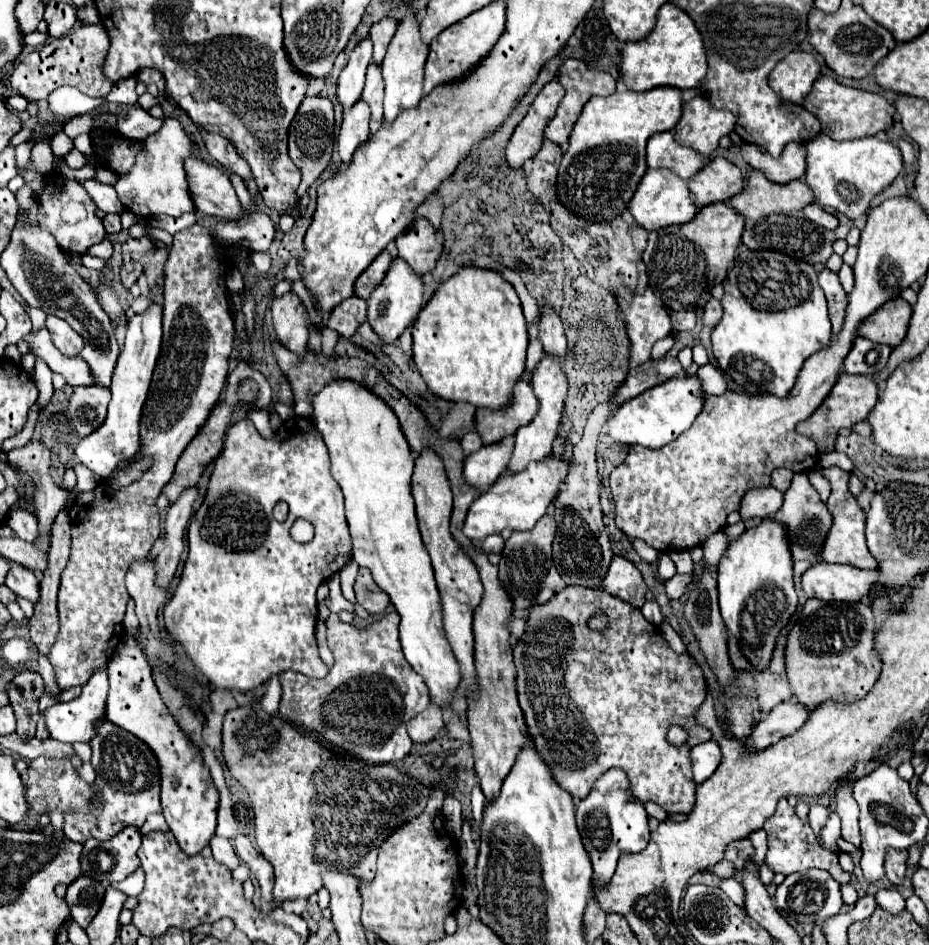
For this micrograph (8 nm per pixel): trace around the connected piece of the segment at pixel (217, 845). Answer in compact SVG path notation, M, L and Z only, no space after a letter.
M213 837L213 839L211 839L211 849L213 849L213 857L215 857L219 863L227 865L229 869L235 869L235 867L241 863L239 857L235 855L233 847L227 847L227 845L225 845L225 839L221 839L221 837Z

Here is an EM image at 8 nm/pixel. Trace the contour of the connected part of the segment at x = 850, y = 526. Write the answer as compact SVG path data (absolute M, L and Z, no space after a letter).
M825 467L821 469L821 475L831 483L831 497L827 501L827 509L833 515L833 525L825 537L821 559L827 563L853 565L857 569L877 569L877 561L873 559L873 555L865 545L865 511L857 505L855 497L851 497L851 491L847 489L849 473L839 467Z

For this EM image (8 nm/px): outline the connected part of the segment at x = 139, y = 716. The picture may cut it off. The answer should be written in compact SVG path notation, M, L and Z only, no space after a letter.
M127 639L119 645L119 649L115 649L115 657L109 661L109 683L111 689L107 697L107 721L133 733L153 751L159 763L161 809L167 825L187 855L199 853L215 833L219 791L211 781L201 751L197 745L193 745L189 735L183 733L177 719L161 701L151 667L147 665L147 659L143 657L135 639Z

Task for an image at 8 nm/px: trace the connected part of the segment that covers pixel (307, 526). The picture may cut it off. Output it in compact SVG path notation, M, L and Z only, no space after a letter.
M305 519L295 521L295 525L291 527L291 537L295 541L301 541L301 543L311 541L313 539L313 525L309 521L305 521Z

